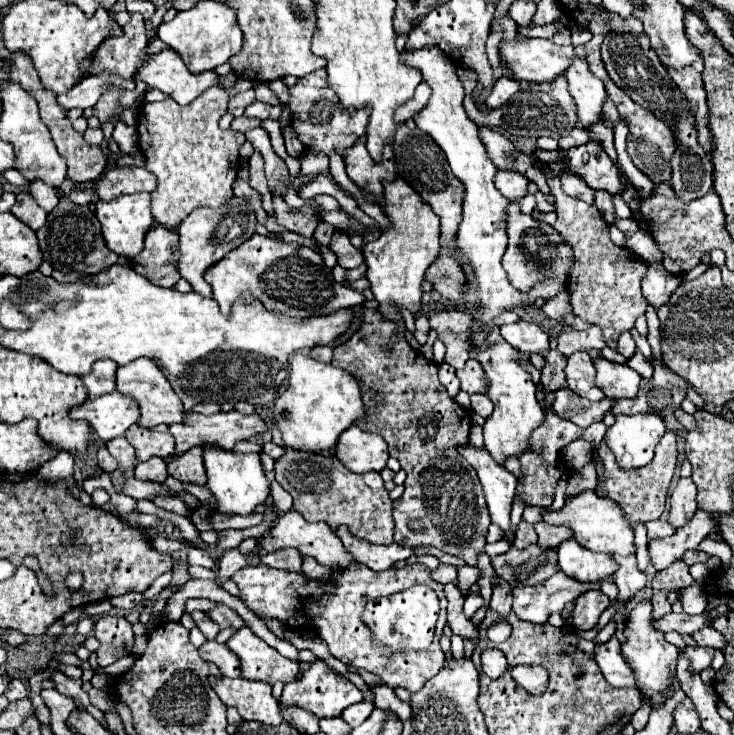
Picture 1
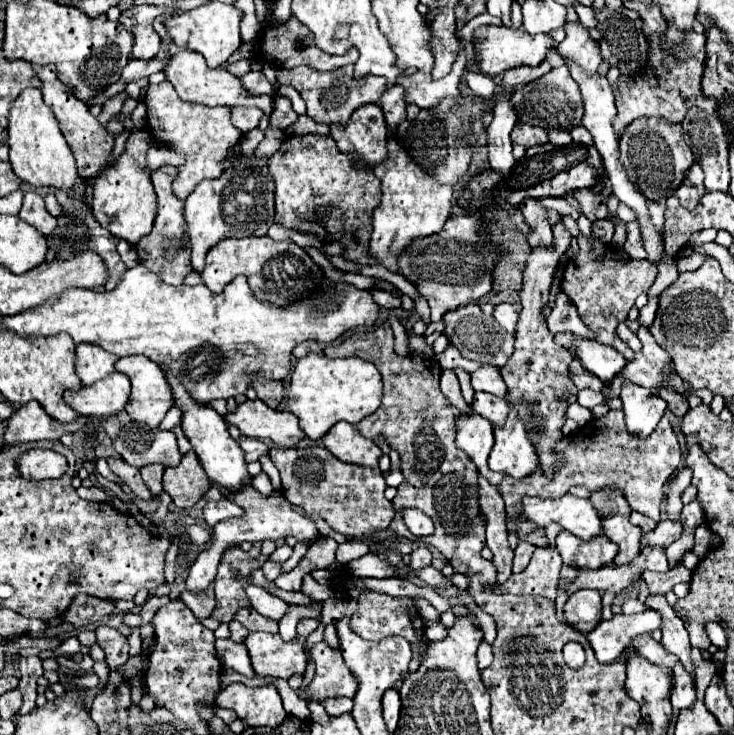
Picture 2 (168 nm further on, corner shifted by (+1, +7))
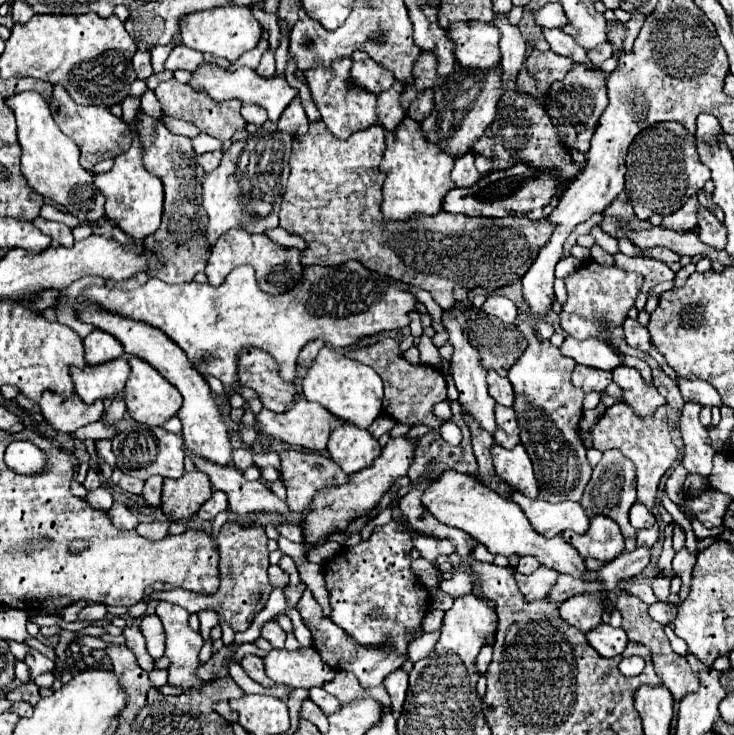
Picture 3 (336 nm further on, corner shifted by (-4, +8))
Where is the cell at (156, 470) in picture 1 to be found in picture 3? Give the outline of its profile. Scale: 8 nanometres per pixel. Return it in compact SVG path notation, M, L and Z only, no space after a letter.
M151 476L145 482L141 496L149 506L161 506L161 486L163 486L163 476Z

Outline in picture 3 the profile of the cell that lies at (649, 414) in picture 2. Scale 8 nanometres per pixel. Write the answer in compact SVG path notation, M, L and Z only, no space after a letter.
M617 366L613 370L613 382L623 388L623 400L641 418L651 416L659 406L667 404L665 398L657 392L655 384L647 384L635 368Z

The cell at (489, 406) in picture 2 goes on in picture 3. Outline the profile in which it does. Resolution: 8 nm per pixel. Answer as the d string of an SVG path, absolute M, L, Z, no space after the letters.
M495 404L495 418L497 418L495 442L501 444L503 448L513 448L515 444L519 444L519 428L513 408Z

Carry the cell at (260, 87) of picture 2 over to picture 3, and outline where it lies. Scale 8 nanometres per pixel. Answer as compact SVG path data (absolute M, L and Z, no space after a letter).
M267 48L267 52L261 58L261 64L259 64L259 68L255 72L259 76L265 76L265 78L275 76L275 56L273 56L273 50L271 48Z

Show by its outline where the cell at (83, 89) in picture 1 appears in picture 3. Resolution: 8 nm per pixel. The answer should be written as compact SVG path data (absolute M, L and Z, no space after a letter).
M179 44L169 54L169 60L165 62L165 70L195 70L203 62L205 62L205 58L201 52L183 48L183 44Z

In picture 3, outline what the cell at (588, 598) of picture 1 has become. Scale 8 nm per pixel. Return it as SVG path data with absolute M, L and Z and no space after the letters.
M577 594L559 606L561 618L581 632L589 632L599 626L603 610L603 600L597 594Z

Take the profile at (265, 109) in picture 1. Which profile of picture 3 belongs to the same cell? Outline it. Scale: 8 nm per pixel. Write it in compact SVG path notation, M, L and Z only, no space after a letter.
M295 98L295 100L291 100L291 104L285 108L283 116L279 118L279 130L297 136L297 134L307 132L307 128L309 128L309 120L305 116L305 110L303 110L299 98Z

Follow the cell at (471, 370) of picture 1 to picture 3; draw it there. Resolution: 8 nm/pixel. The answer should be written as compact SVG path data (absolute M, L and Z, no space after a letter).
M489 370L487 384L489 384L489 394L495 398L497 404L503 404L503 406L511 406L513 404L511 382L507 378L499 376L495 370Z

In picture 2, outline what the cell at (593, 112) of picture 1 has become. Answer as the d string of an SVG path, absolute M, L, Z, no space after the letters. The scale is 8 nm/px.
M566 23L564 31L566 39L558 45L558 53L574 59L588 73L596 73L602 63L602 55L588 29L582 23Z

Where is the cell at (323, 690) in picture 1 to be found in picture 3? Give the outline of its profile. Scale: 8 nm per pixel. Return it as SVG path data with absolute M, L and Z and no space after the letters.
M305 590L299 604L297 604L297 610L301 612L301 618L305 622L305 626L311 630L313 634L313 646L315 650L319 652L321 660L327 662L333 670L343 670L343 672L353 672L359 680L359 684L363 688L373 688L373 686L379 686L385 676L389 676L391 672L395 672L407 658L397 658L397 656L387 656L387 652L375 652L375 648L359 648L337 624L333 624L329 618L323 616L321 612L321 606L317 604L317 600L313 598L311 590Z

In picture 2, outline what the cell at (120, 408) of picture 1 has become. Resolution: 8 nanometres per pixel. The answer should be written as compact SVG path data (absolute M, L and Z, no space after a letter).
M114 371L110 377L94 385L82 385L78 391L64 393L66 403L86 417L108 417L120 413L130 399L130 381L126 375Z

